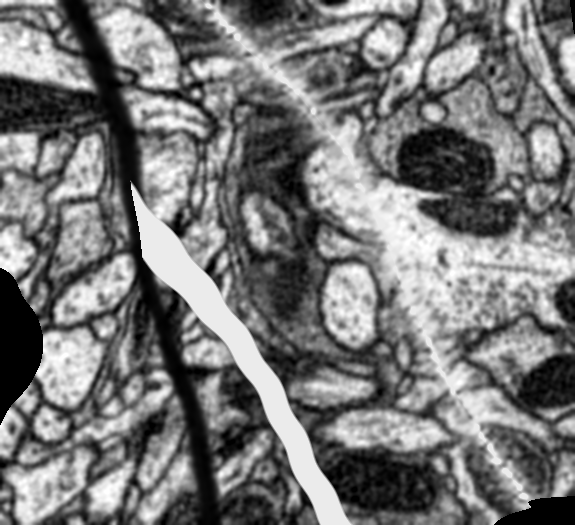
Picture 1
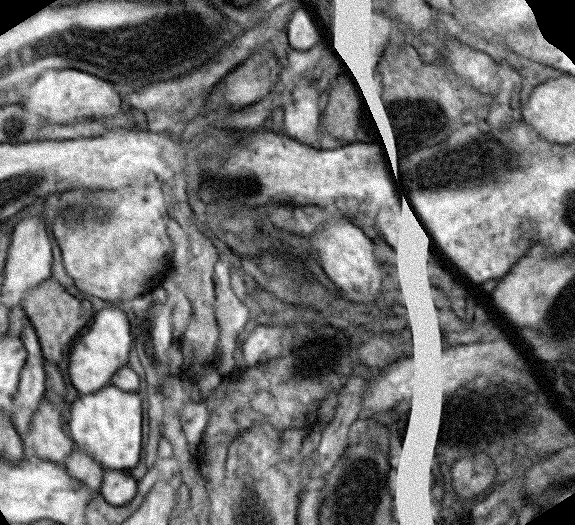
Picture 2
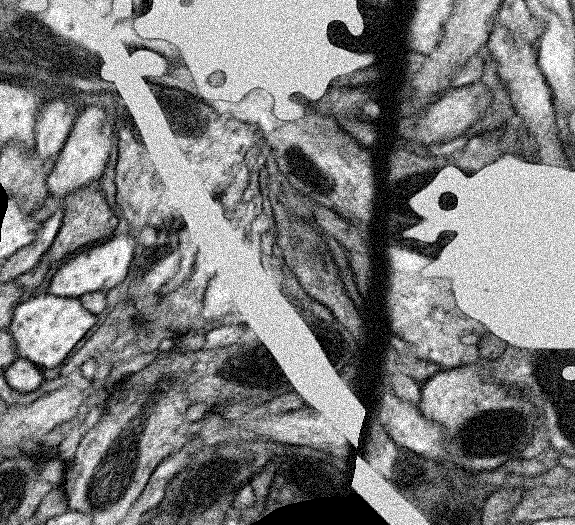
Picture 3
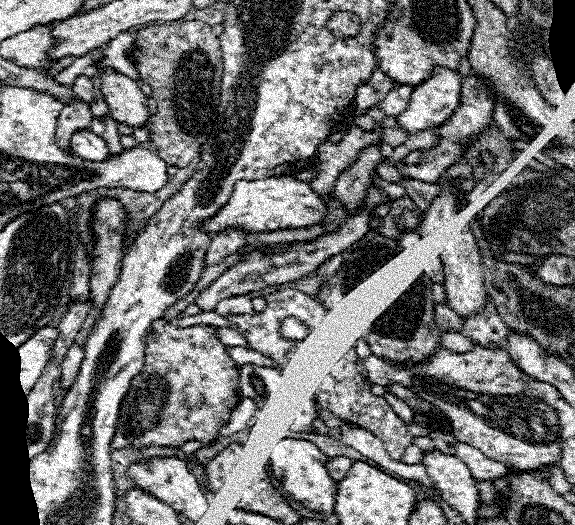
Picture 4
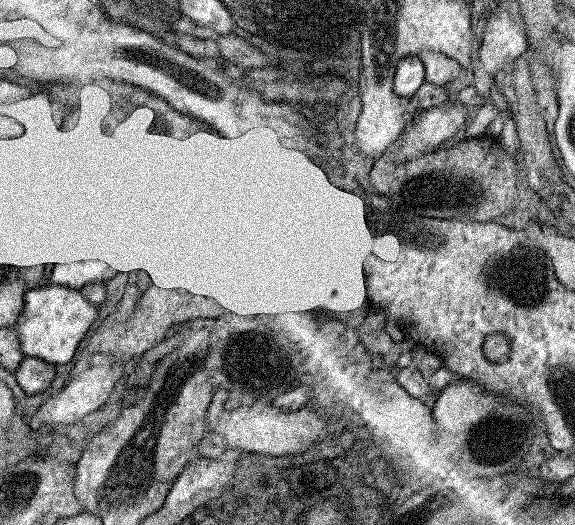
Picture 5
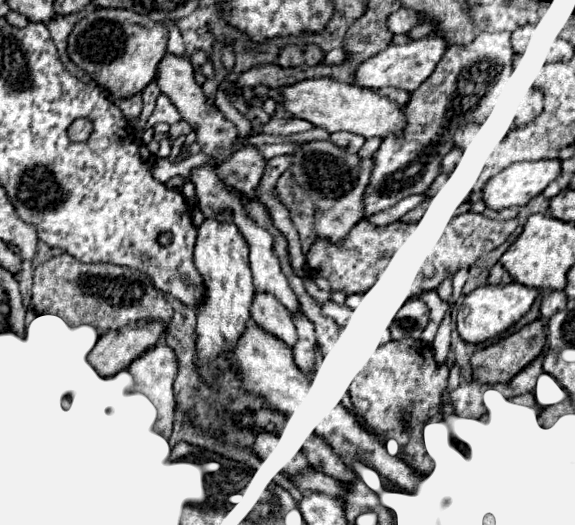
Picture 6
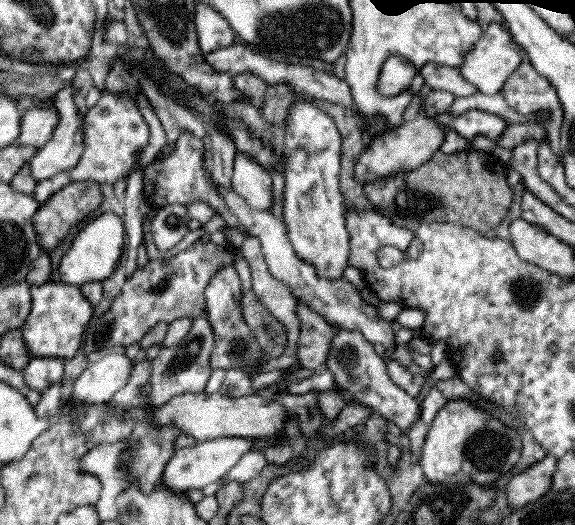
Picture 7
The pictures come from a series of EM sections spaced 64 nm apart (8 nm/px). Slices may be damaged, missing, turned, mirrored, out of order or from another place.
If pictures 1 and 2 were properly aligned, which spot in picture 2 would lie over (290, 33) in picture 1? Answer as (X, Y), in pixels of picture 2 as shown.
(221, 47)

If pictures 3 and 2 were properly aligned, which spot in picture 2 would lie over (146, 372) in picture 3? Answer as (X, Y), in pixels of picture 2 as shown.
(218, 418)

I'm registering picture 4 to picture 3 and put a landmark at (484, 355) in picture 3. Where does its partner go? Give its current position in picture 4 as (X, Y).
(356, 29)

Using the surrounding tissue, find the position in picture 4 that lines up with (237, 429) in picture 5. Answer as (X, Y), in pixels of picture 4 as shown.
(466, 316)

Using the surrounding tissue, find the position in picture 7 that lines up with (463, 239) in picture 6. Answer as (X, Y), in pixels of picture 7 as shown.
(133, 324)

